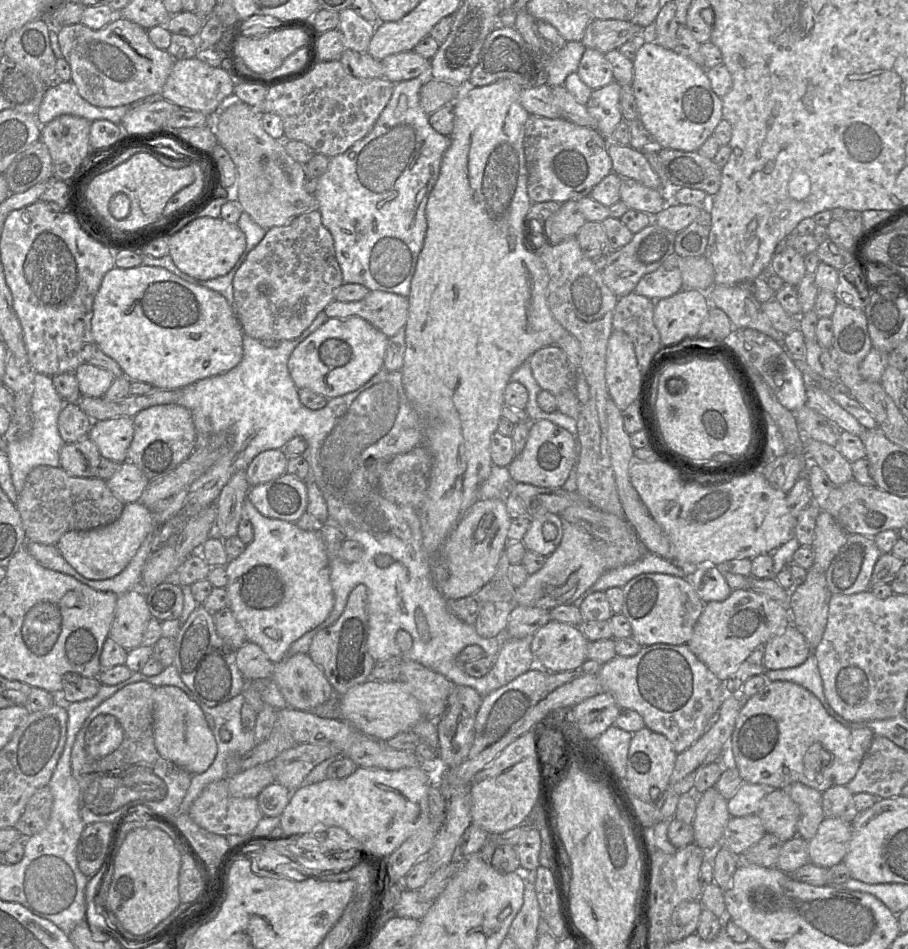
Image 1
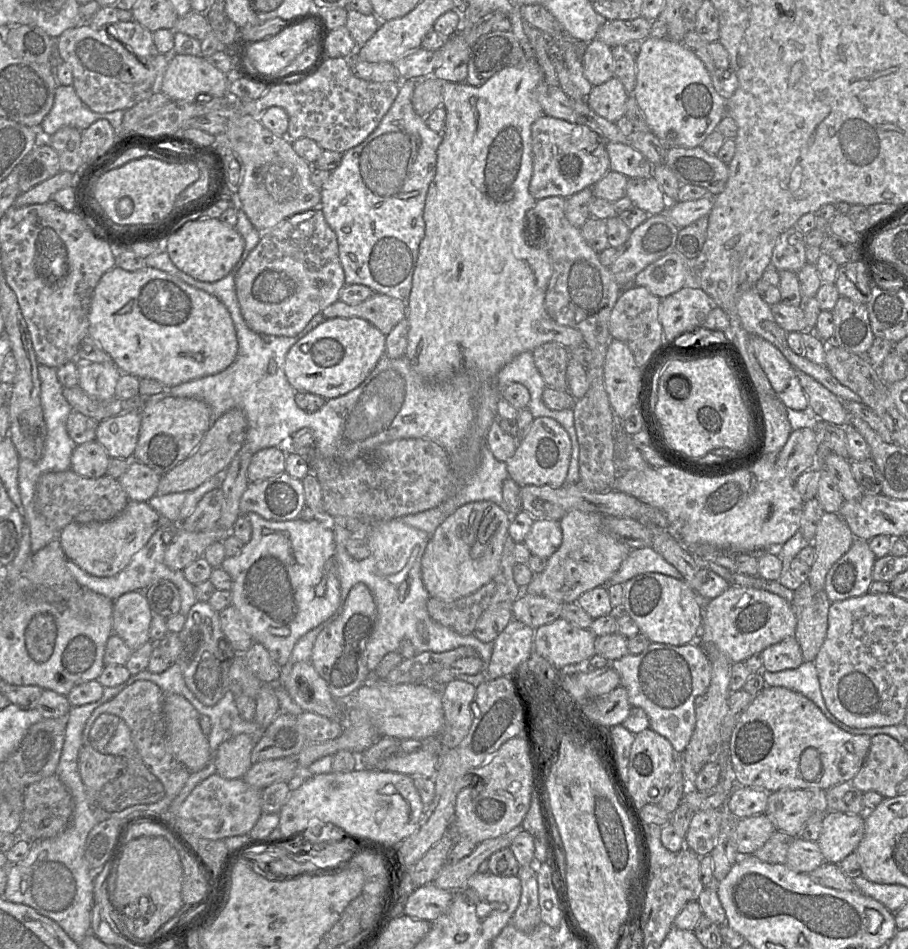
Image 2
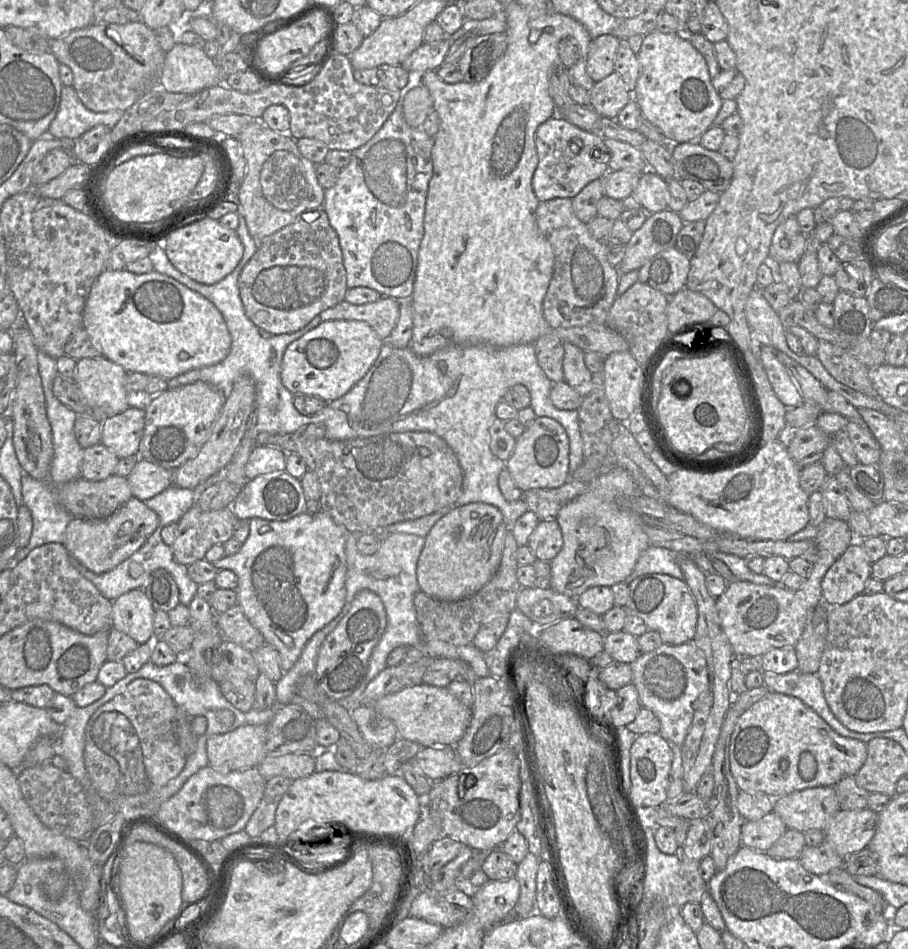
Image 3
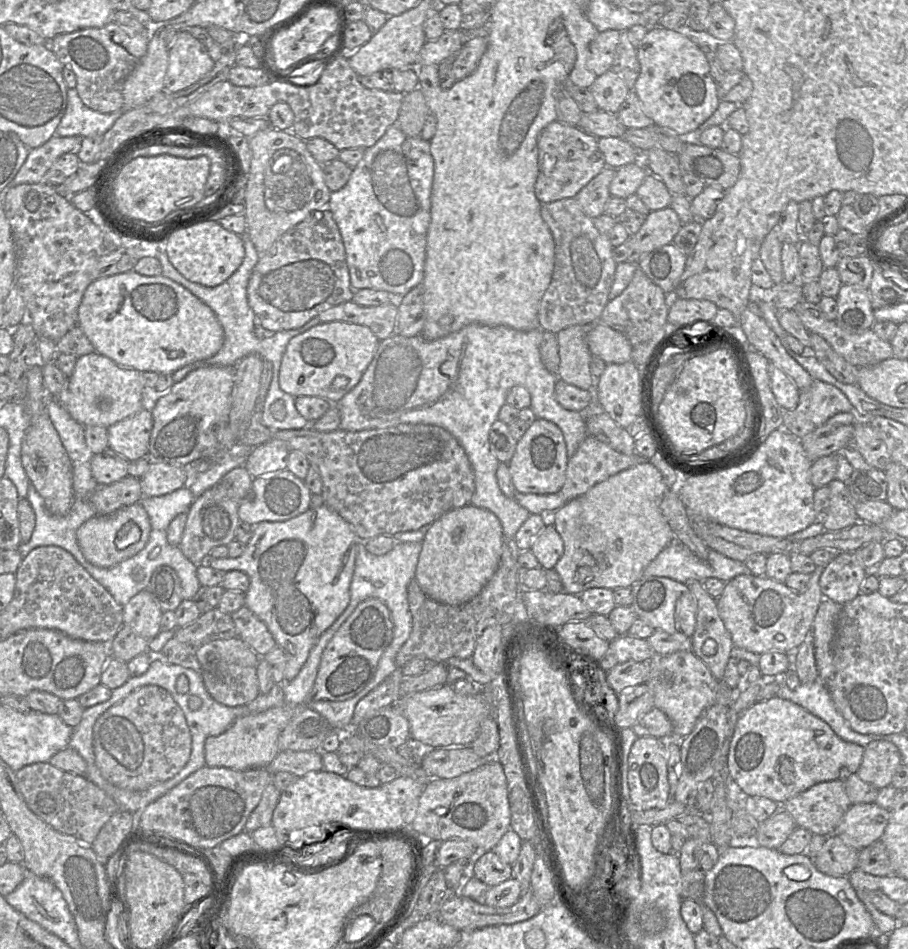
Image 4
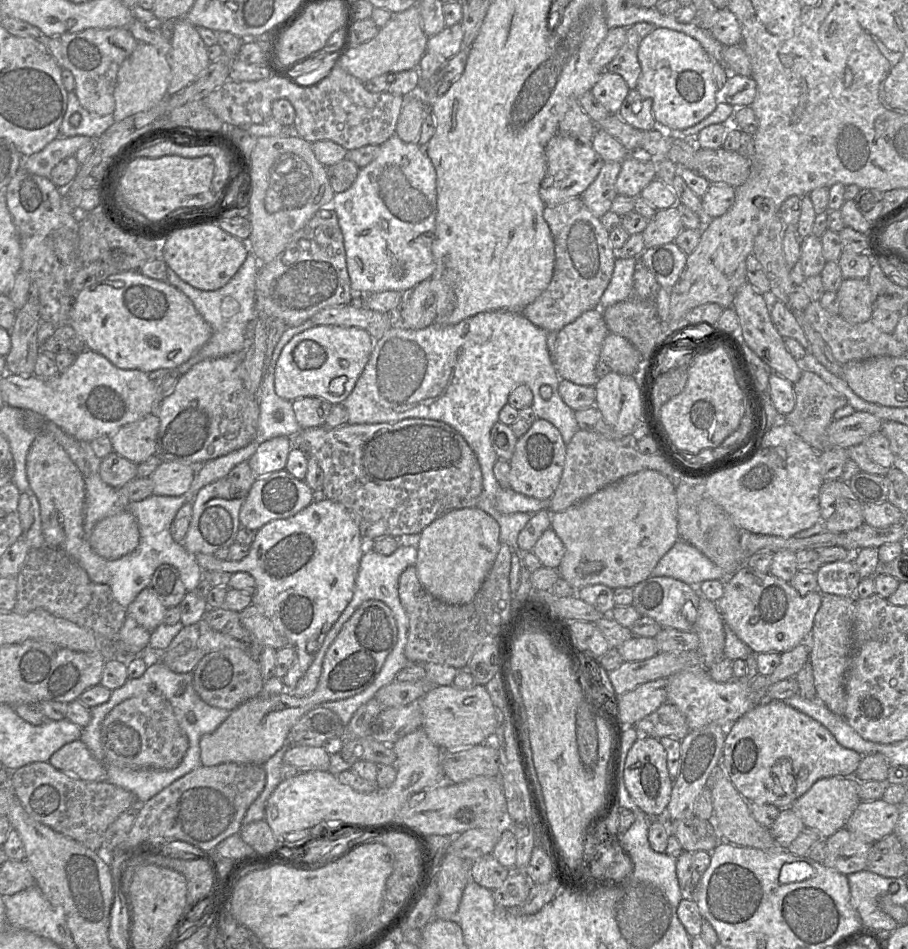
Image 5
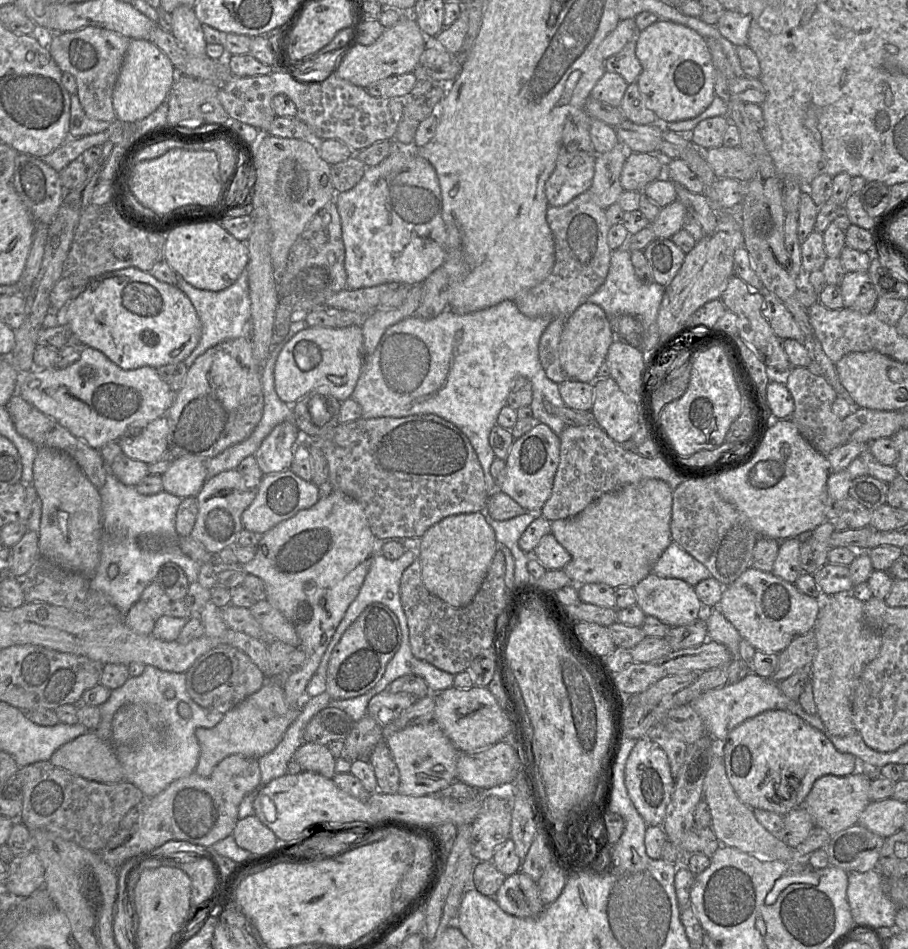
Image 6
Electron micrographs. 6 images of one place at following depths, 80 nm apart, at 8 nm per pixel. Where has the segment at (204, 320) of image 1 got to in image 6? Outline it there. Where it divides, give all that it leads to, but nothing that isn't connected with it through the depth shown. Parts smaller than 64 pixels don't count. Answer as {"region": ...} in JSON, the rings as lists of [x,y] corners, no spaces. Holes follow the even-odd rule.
{"region":[[[133,267],[108,272],[92,278],[85,290],[64,307],[64,324],[59,325],[67,325],[82,347],[90,347],[100,351],[110,361],[124,370],[135,370],[141,367],[152,367],[157,369],[164,365],[183,362],[197,347],[201,338],[201,322],[190,299],[176,285],[161,282],[149,272],[144,272]]]}

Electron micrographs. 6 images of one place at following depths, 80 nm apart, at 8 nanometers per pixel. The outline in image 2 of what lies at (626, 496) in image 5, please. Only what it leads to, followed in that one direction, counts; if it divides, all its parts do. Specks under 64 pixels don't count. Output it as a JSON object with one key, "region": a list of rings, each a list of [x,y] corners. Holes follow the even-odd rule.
{"region":[[[573,510],[560,520],[560,525],[563,533],[560,548],[548,558],[545,570],[535,574],[532,581],[522,589],[523,592],[543,596],[561,603],[573,603],[585,592],[599,586],[606,586],[631,549],[604,529],[602,514]]]}

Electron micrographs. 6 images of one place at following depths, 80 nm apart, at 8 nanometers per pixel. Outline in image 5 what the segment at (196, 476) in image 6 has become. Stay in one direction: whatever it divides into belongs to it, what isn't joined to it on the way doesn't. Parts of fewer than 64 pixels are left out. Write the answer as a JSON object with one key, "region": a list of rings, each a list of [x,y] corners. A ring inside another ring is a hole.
{"region":[[[162,461],[149,476],[154,495],[190,495],[191,484],[198,466],[175,461]]]}

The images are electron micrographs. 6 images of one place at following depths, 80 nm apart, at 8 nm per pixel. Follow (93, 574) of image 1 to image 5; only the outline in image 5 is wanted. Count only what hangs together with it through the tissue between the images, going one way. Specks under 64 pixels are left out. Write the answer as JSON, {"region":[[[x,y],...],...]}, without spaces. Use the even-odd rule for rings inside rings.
{"region":[[[124,510],[97,522],[86,540],[99,556],[116,560],[134,551],[139,538],[136,517]]]}

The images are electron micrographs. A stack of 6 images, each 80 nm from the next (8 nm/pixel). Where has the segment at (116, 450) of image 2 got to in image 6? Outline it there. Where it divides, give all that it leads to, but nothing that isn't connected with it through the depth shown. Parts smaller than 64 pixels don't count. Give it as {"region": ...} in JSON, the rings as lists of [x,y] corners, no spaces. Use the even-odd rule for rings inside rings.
{"region":[[[165,416],[149,422],[139,434],[131,428],[118,440],[122,454],[151,464],[167,452],[168,422]]]}

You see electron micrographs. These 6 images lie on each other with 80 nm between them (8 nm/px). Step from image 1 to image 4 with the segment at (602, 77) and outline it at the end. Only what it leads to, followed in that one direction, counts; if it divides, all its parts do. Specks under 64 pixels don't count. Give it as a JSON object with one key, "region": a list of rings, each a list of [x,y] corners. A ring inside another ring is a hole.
{"region":[[[606,30],[598,33],[590,43],[586,67],[595,76],[600,76],[610,69],[619,39],[619,31]]]}

